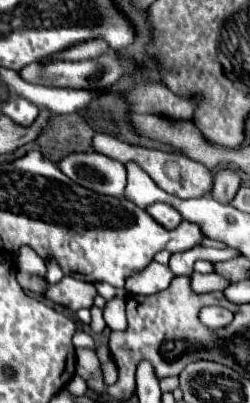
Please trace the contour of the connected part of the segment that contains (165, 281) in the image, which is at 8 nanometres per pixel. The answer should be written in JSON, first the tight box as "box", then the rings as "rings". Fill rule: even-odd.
{"box":[125,261,175,295],"rings":[[[151,261],[143,271],[129,275],[125,289],[127,293],[133,293],[133,295],[155,295],[159,291],[165,291],[173,277],[175,275],[169,269],[169,265]]]}

